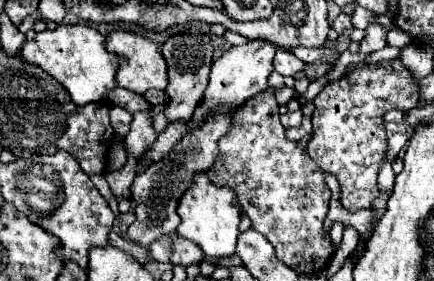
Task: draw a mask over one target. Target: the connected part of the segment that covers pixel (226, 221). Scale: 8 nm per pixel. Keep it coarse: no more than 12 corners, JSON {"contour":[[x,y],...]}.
{"contour":[[206,174],[180,198],[176,234],[210,260],[236,254],[240,204]]}

